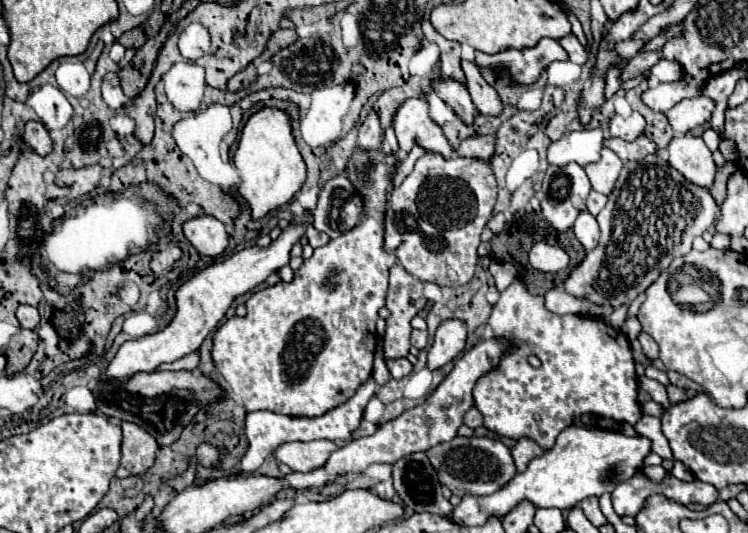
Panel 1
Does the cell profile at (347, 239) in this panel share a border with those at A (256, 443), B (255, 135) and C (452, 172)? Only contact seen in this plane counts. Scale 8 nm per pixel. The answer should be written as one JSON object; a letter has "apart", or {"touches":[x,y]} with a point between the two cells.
{"A":{"touches":[314,416]},"B":"apart","C":{"touches":[384,244]}}

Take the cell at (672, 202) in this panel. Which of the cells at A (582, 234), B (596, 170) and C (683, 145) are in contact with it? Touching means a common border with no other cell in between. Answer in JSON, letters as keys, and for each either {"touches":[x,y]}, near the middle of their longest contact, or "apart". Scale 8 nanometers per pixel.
{"A":{"touches":[599,235]},"B":{"touches":[616,180]},"C":{"touches":[682,174]}}

